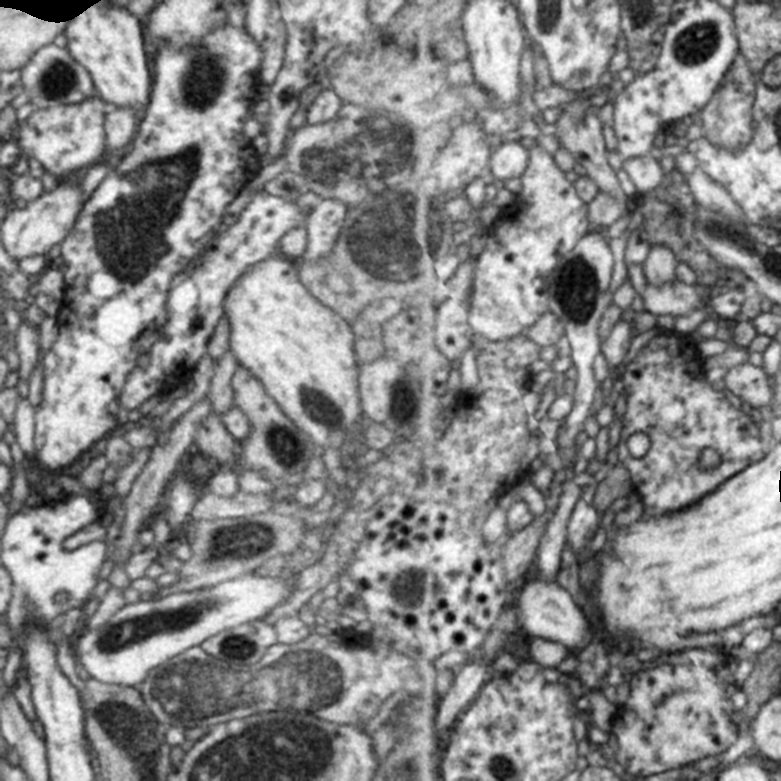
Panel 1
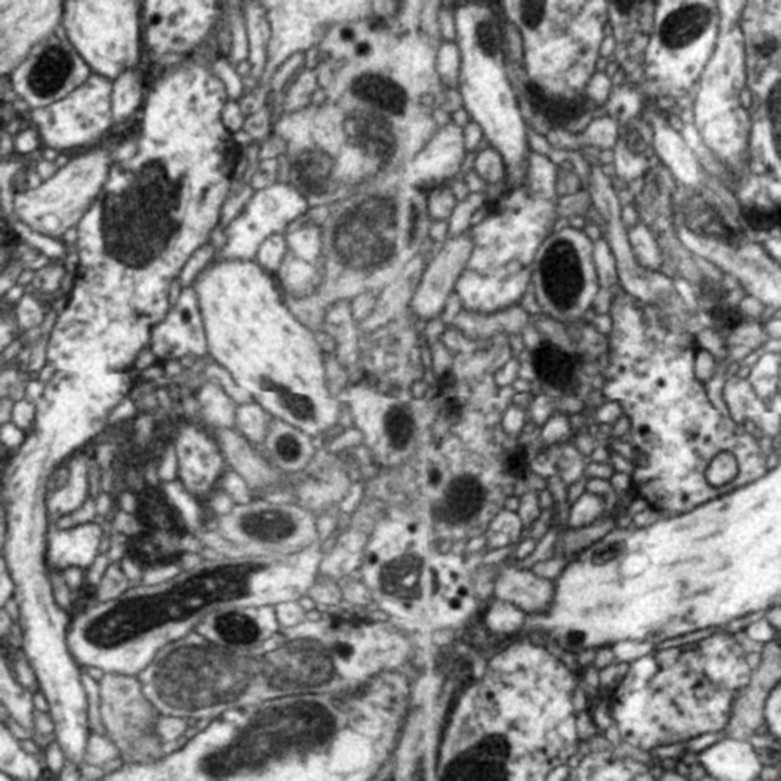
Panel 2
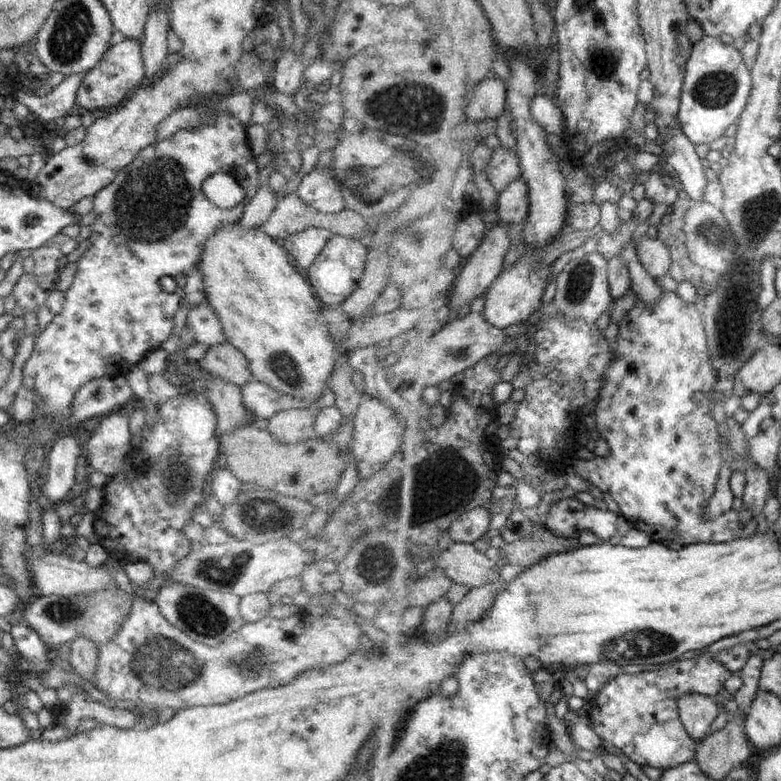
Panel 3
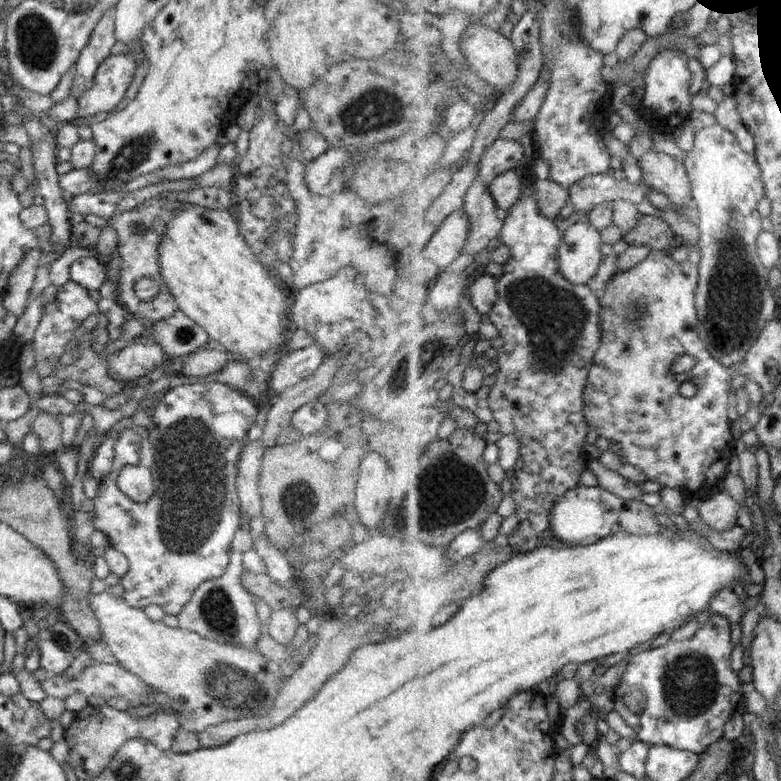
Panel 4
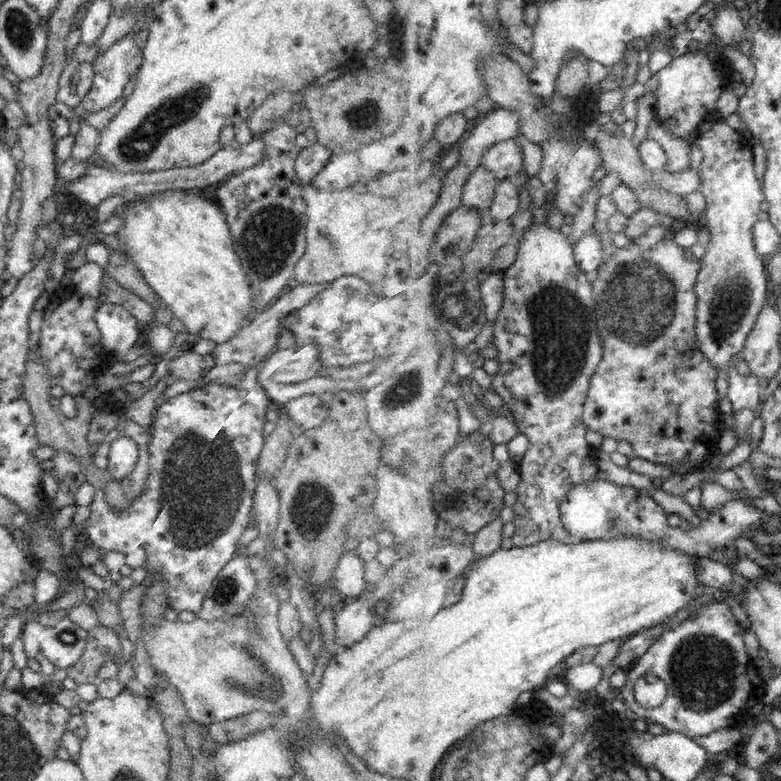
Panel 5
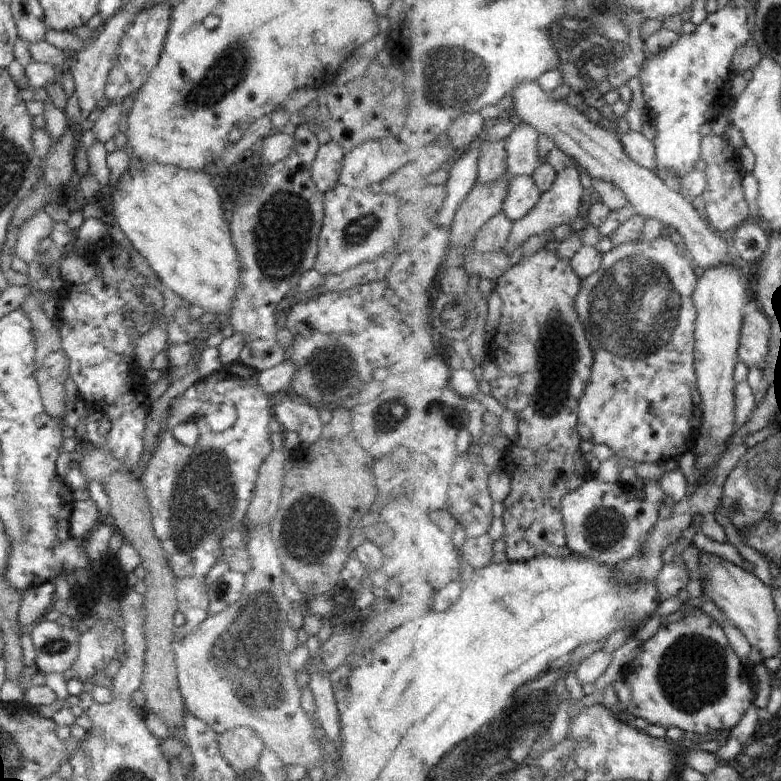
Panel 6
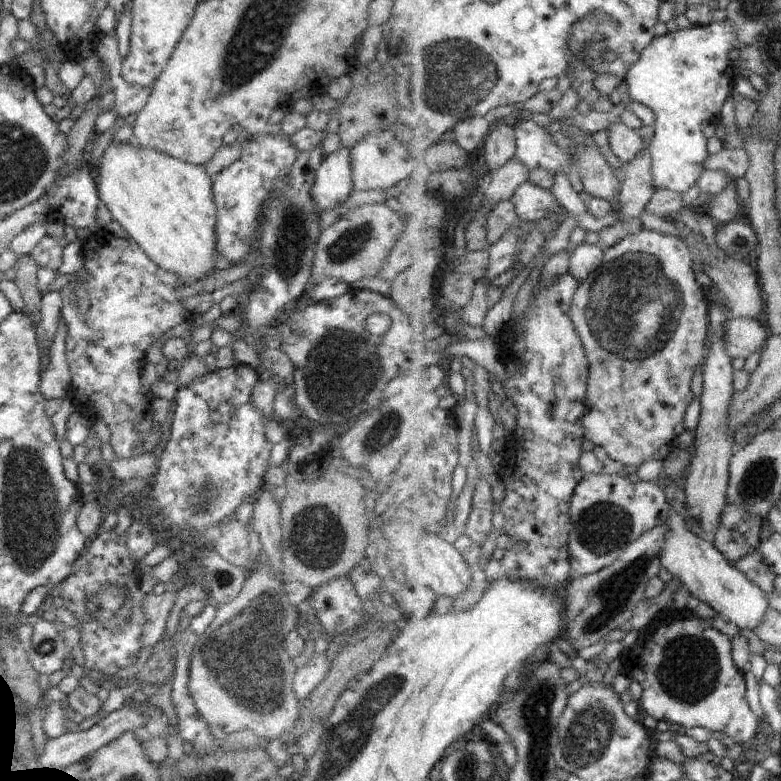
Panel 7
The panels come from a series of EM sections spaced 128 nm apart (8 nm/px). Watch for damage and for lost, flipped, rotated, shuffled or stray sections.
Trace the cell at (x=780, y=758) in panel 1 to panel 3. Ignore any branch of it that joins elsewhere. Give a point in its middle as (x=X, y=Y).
(x=768, y=720)

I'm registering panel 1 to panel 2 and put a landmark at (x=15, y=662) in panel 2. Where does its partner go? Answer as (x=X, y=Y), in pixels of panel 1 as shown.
(x=8, y=668)

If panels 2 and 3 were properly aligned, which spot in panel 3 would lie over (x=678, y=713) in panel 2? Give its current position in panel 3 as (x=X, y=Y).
(x=655, y=731)

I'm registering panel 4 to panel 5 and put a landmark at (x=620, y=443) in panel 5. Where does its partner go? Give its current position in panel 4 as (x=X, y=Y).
(x=617, y=450)

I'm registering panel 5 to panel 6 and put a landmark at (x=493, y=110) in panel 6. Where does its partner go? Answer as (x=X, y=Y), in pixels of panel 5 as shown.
(x=487, y=116)

